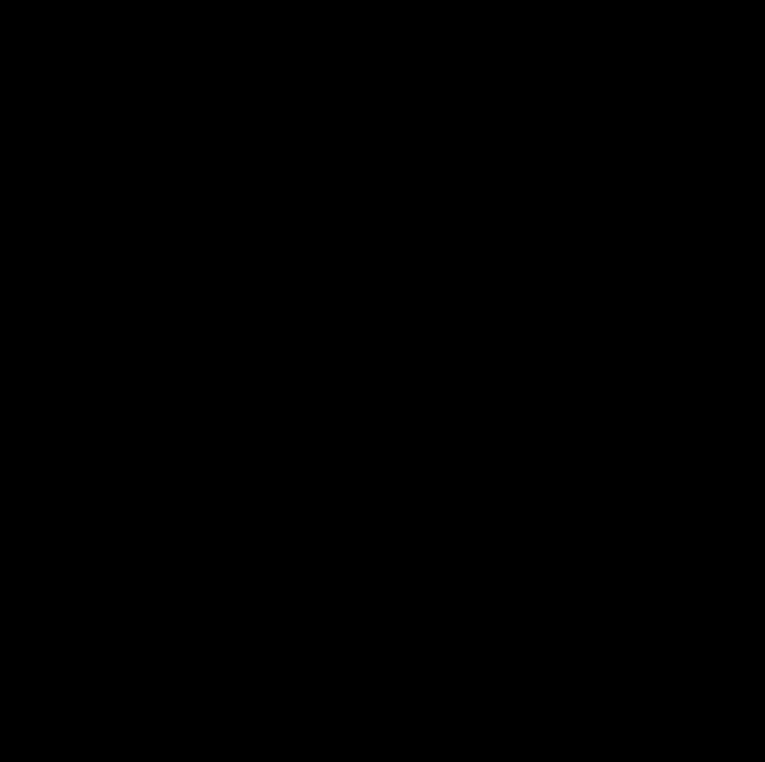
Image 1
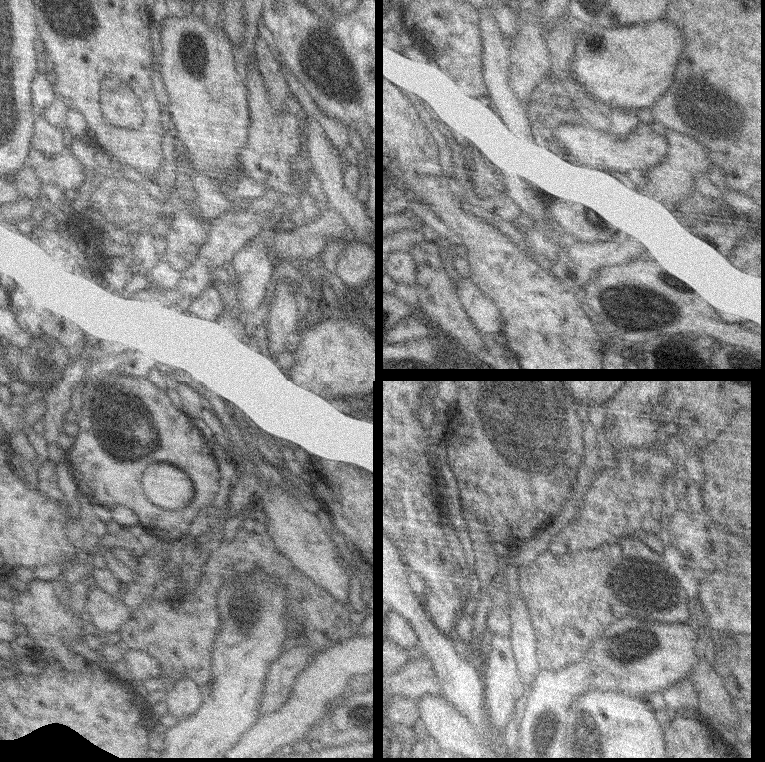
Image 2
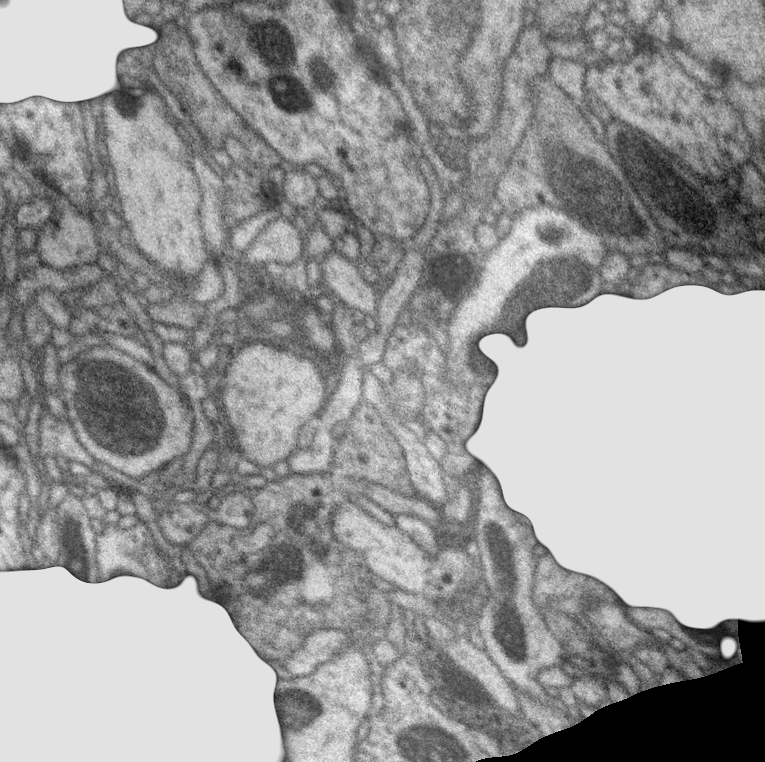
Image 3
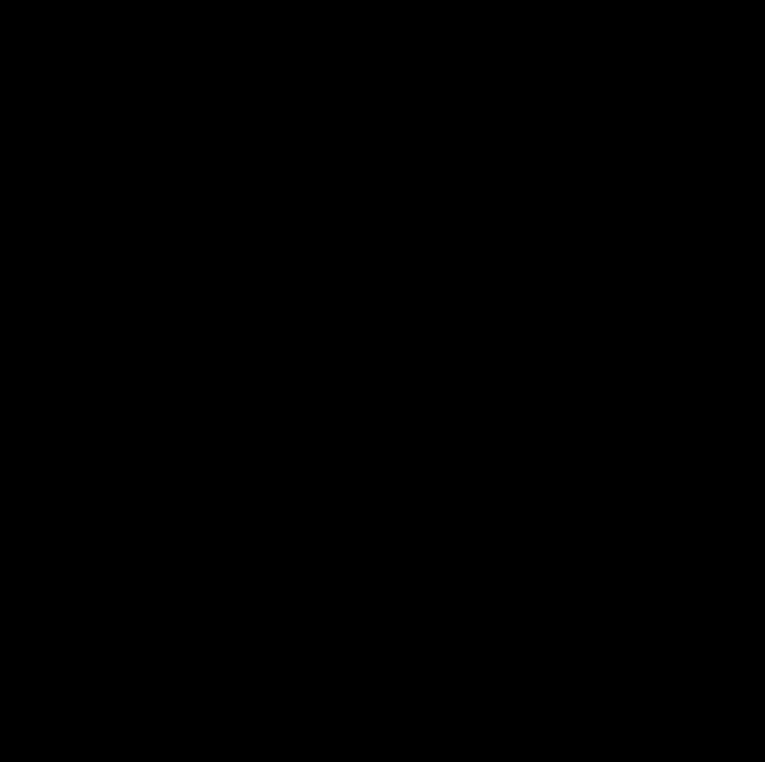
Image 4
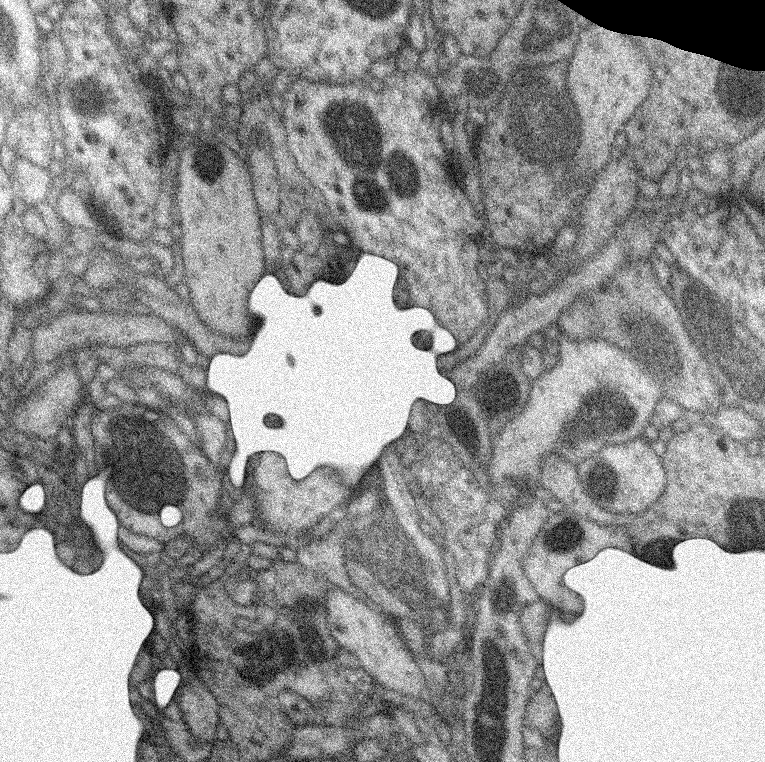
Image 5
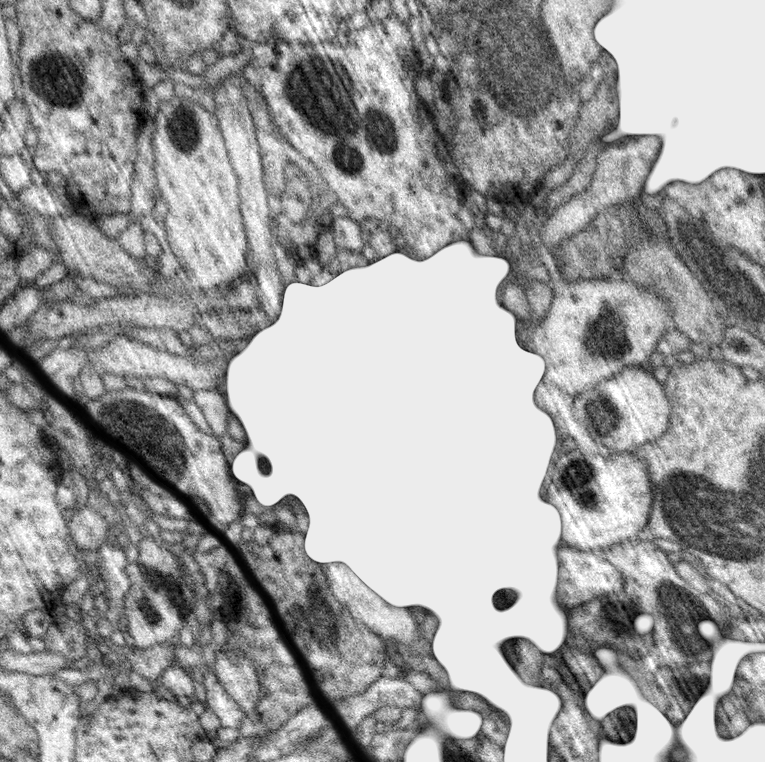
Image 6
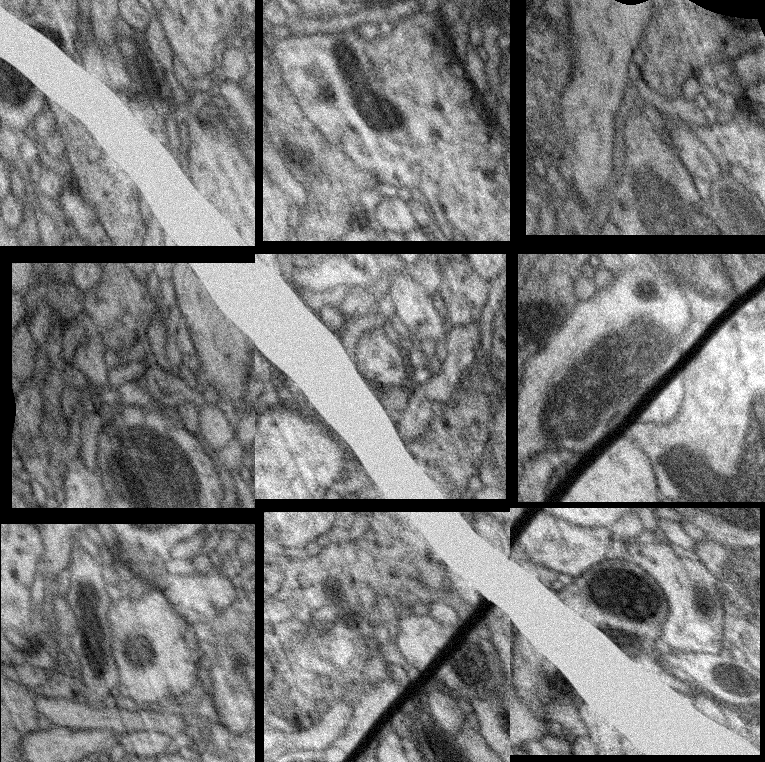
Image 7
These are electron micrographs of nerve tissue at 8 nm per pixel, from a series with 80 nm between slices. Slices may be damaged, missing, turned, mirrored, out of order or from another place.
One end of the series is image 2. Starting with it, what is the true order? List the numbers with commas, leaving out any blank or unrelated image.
2, 6, 5, 3, 7

